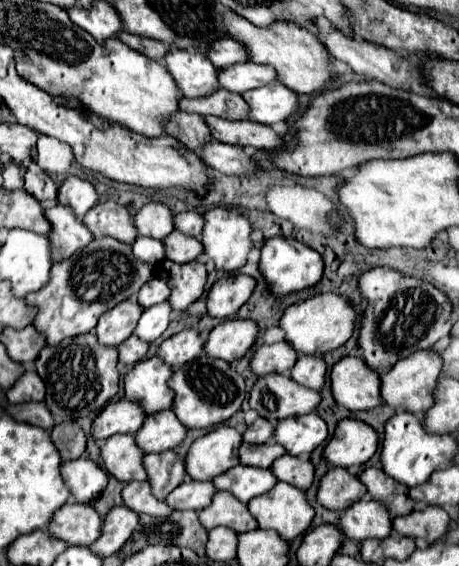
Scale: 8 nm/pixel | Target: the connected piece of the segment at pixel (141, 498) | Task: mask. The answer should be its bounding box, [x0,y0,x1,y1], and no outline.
[121,482,171,516]

